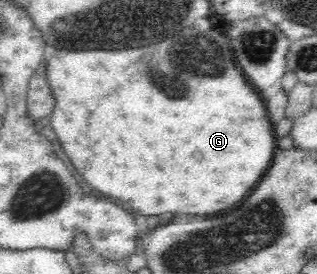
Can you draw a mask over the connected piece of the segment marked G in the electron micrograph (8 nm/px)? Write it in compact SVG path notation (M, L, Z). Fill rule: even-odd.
M209 16L197 18L195 26L187 28L179 36L165 38L159 44L131 50L57 50L47 64L47 80L54 91L56 106L51 114L51 121L57 142L61 142L65 155L83 179L95 188L101 197L106 197L120 204L127 204L131 210L143 216L149 214L191 214L191 216L213 216L225 214L235 206L241 206L243 200L255 190L263 174L272 165L278 149L278 136L271 121L266 100L247 79L247 75L238 66L230 48L229 37L219 30L211 28Z

